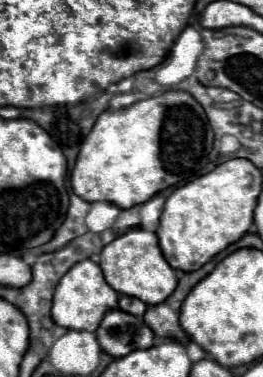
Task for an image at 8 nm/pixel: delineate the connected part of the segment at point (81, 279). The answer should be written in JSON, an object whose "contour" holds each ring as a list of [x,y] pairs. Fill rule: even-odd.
{"contour":[[[85,259],[81,263],[75,263],[59,281],[59,285],[55,287],[55,295],[53,295],[53,321],[65,329],[77,329],[77,331],[95,331],[103,319],[103,315],[111,309],[117,309],[117,301],[119,301],[119,293],[109,287],[109,283],[103,277],[101,267],[91,261]]]}

